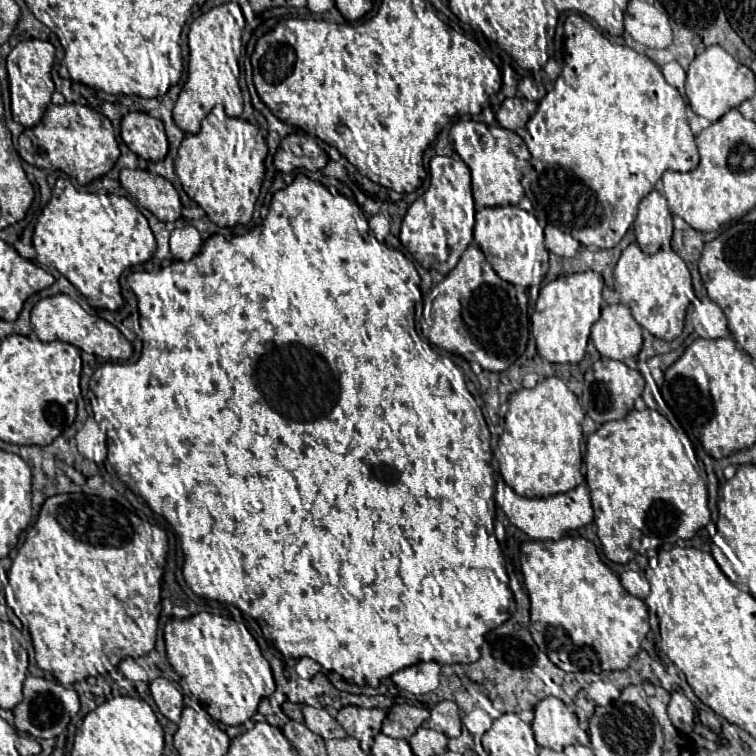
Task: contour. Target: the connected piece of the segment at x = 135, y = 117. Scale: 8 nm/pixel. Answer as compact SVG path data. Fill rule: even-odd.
M128 113L122 119L120 135L124 143L138 157L146 161L162 161L168 153L168 139L164 133L164 123L148 113Z

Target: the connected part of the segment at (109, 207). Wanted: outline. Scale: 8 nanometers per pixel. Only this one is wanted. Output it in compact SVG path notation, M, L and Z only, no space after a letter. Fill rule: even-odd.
M60 177L52 199L34 227L34 249L38 265L58 269L94 309L116 311L124 305L120 275L138 263L148 261L156 251L156 239L148 219L126 197L79 190L68 178Z

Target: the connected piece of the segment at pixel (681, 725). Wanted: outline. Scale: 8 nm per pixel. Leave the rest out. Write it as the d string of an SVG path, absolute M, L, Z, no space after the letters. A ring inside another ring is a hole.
M682 691L672 692L670 703L668 703L668 717L680 733L686 733L686 735L692 733L695 712L694 705L690 703L690 699Z

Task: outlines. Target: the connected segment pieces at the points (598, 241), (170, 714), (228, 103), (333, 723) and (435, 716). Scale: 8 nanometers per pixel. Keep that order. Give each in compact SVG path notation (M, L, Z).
M576 13L568 15L568 19L564 23L564 33L566 33L566 63L564 63L564 69L562 69L560 77L556 79L554 89L538 103L538 111L530 117L530 121L526 125L526 131L528 131L530 137L524 137L524 141L528 143L528 149L532 153L532 161L530 161L530 167L532 167L530 189L528 189L526 197L532 201L534 215L538 217L540 223L558 227L560 231L572 235L574 239L578 239L586 247L610 249L610 247L616 247L622 241L622 237L626 235L626 231L632 227L632 223L636 219L636 213L638 213L640 199L644 195L648 195L656 187L656 183L662 177L662 173L666 169L682 171L682 173L684 171L692 171L692 169L698 167L700 157L698 157L698 149L696 149L696 143L694 143L694 135L692 135L692 131L688 127L686 103L684 103L682 95L678 93L678 89L666 83L664 75L660 73L660 67L652 59L648 59L646 55L636 53L630 47L612 43L590 21L586 21L584 17L580 17Z
M158 677L150 683L150 691L152 691L152 697L156 701L156 707L158 711L168 717L170 721L178 723L180 721L180 715L182 715L182 709L184 709L184 703L182 703L182 693L164 677Z
M227 3L212 7L204 15L192 21L188 31L188 81L174 105L174 121L184 133L198 133L200 121L212 111L214 105L224 105L226 115L242 115L242 91L238 82L238 59L243 49L242 33L245 18L240 6Z
M302 707L306 727L320 735L322 739L336 739L336 737L346 737L346 731L338 725L338 721L326 711L326 709L316 709L316 707Z
M442 701L432 707L432 715L424 725L430 729L436 729L448 737L458 737L462 731L462 721L460 721L460 711L454 701Z

